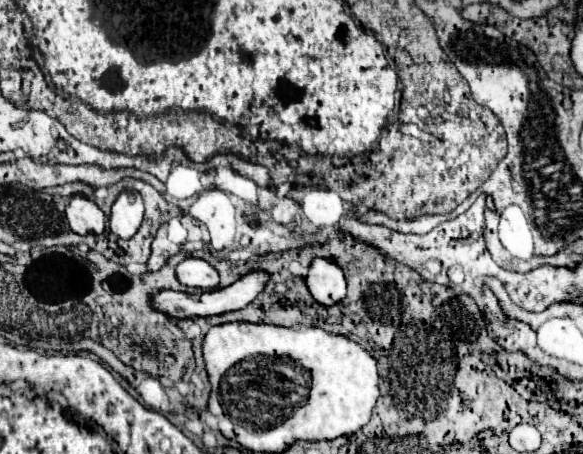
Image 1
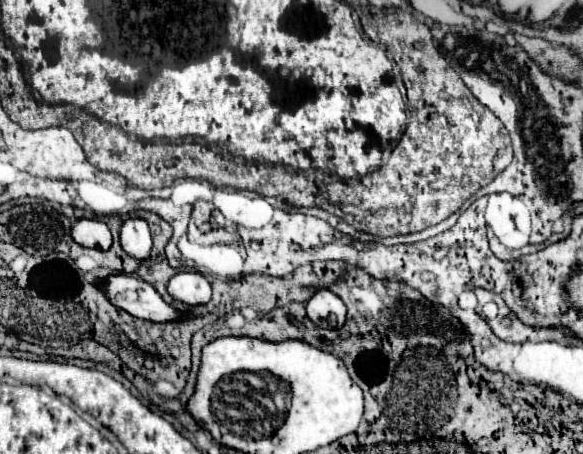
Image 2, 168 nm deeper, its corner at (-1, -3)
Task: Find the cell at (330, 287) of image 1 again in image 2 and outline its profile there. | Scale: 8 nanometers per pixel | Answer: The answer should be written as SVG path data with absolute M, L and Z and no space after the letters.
M319 288L307 302L307 316L323 328L337 328L345 322L347 308L329 288Z

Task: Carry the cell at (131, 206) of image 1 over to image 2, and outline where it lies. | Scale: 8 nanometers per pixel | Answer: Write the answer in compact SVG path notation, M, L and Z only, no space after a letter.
M129 218L123 222L121 226L121 232L119 232L119 238L121 238L121 246L123 250L137 258L137 260L145 260L149 258L149 252L151 252L151 234L149 234L149 226L143 218Z

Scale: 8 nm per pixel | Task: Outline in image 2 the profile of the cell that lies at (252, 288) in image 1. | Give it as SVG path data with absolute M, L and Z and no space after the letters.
M133 274L109 276L105 290L115 306L123 308L135 318L151 322L177 322L181 318L187 318L185 312L165 302L163 296L151 284L135 278Z

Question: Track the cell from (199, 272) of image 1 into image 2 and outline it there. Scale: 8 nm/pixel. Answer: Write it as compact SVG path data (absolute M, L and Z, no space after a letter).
M183 270L177 272L169 284L167 284L167 292L175 298L181 300L189 306L197 306L197 304L205 304L211 300L211 284L209 280L197 272L197 270Z

